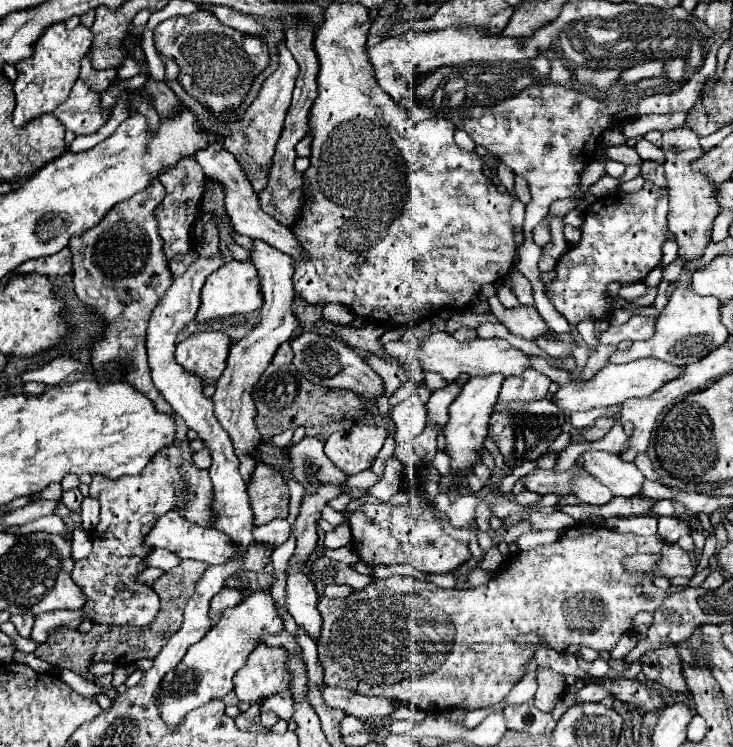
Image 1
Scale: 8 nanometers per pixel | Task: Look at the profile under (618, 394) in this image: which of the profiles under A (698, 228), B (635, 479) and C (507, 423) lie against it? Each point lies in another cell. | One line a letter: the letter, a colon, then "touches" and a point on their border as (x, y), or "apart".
A: apart
B: apart
C: touches (559, 407)

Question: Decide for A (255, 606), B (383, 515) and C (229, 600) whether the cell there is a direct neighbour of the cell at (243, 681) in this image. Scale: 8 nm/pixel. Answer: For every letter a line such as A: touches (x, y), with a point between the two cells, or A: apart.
A: touches (243, 666)
B: apart
C: apart

